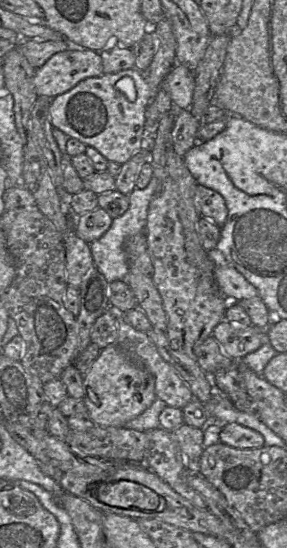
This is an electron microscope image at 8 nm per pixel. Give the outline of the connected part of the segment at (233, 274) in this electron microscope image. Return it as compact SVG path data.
M214 263L214 277L220 291L231 301L258 297L258 290L227 263Z

